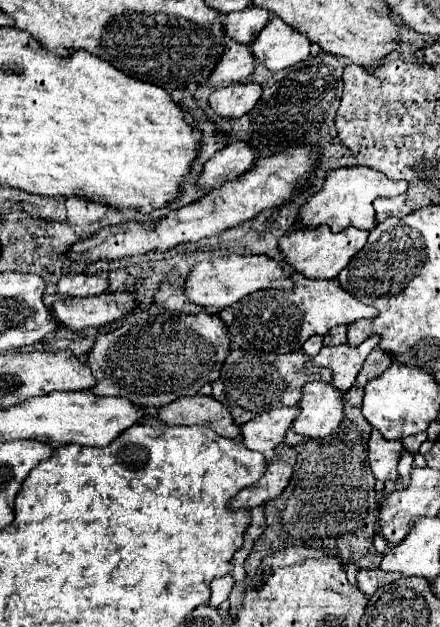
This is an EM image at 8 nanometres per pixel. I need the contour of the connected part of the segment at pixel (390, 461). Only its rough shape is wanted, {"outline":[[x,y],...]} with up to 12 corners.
{"outline":[[369,436],[369,464],[379,480],[397,480],[399,440]]}

